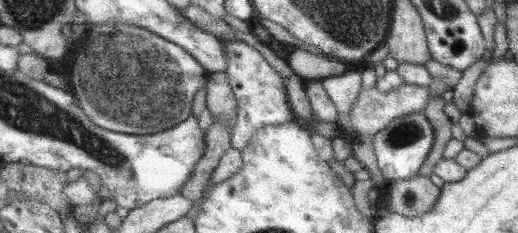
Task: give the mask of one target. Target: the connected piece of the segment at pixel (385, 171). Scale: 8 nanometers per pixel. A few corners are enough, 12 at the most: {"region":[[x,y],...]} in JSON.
{"region":[[422,111],[389,121],[372,138],[388,182],[417,175],[433,129]]}

